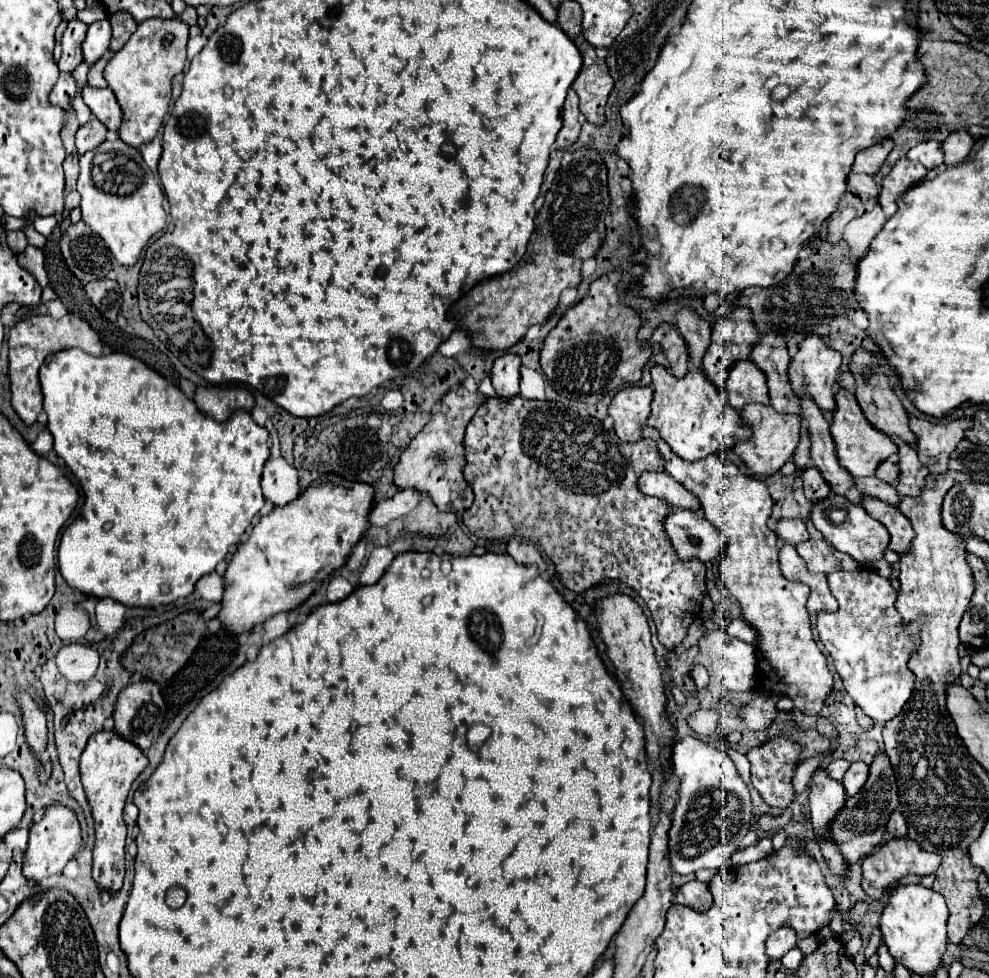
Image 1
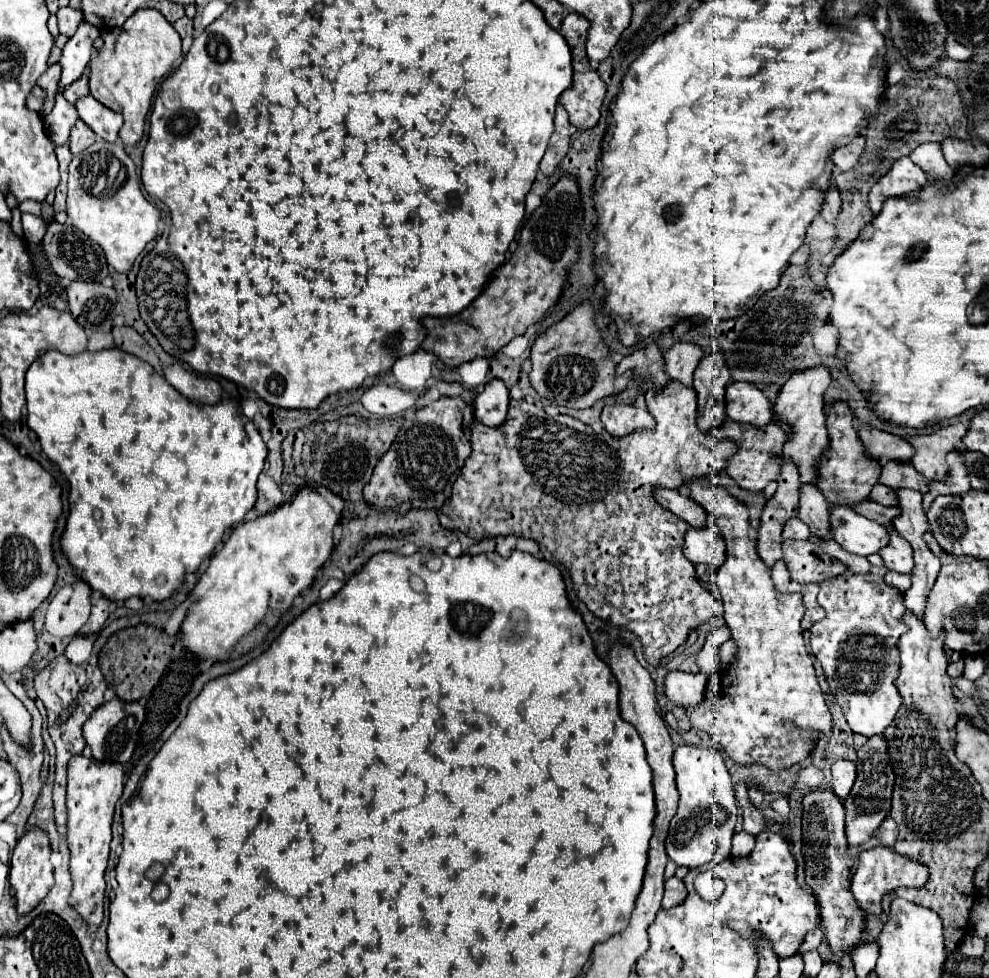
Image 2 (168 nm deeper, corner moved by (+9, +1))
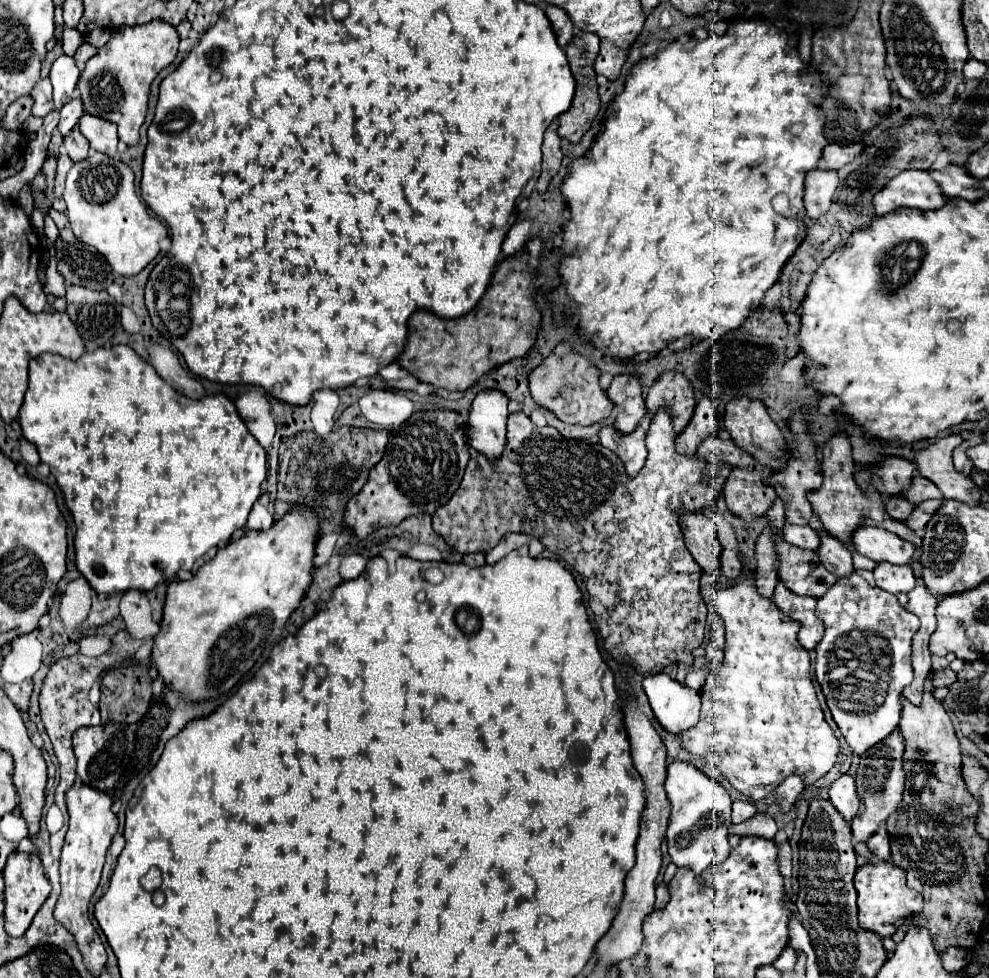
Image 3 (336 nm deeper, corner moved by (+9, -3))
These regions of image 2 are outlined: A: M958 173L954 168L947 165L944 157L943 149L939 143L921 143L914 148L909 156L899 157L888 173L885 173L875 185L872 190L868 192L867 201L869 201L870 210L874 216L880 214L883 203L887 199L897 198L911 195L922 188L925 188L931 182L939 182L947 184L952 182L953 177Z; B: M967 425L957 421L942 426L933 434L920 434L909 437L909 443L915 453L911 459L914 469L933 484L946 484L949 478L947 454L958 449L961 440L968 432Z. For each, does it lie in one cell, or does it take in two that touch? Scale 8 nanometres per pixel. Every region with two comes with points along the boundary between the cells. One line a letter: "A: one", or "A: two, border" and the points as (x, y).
A: two, border (909, 155), (909, 158), (927, 176), (930, 182)
B: one

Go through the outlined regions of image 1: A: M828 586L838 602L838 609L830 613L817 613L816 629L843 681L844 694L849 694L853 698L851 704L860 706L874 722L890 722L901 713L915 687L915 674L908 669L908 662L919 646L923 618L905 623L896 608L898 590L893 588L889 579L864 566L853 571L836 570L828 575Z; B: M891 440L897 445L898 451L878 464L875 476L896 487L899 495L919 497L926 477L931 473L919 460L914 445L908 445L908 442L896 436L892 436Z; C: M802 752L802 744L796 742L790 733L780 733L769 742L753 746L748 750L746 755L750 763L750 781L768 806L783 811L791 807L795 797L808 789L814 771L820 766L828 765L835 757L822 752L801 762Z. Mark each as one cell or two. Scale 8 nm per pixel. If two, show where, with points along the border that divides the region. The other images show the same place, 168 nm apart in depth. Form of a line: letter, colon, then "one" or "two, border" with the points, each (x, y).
A: one
B: two, border (897, 453), (899, 474), (896, 486)
C: two, border (802, 762), (794, 770), (792, 776), (792, 787), (797, 794)

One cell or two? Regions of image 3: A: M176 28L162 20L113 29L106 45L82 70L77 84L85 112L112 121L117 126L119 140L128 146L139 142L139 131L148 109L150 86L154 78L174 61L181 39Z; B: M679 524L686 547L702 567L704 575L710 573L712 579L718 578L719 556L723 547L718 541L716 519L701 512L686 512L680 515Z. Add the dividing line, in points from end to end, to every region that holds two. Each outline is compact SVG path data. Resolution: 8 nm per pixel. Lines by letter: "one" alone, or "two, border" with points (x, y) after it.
A: one
B: one

